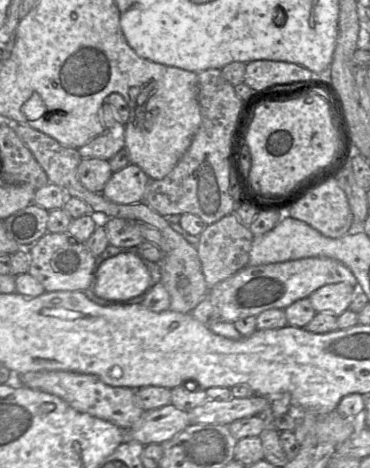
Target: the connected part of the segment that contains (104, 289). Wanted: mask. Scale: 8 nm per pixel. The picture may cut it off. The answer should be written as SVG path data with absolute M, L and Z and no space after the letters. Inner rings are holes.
M122 252L107 258L95 271L94 294L114 305L128 305L125 302L149 291L150 274L137 254Z

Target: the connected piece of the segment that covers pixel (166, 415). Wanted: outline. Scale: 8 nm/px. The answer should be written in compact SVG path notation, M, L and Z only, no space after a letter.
M171 403L145 411L129 430L126 440L143 444L162 444L191 425L189 412L177 409Z

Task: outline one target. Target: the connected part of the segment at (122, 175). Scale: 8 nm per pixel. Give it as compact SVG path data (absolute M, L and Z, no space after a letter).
M129 163L113 172L108 179L102 195L117 204L134 204L144 200L150 178L137 165Z

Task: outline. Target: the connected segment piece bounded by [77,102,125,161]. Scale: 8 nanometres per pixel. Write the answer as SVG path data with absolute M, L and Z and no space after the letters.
M105 102L102 106L104 131L84 146L78 148L80 156L110 160L125 148L125 124L117 117L113 106Z

